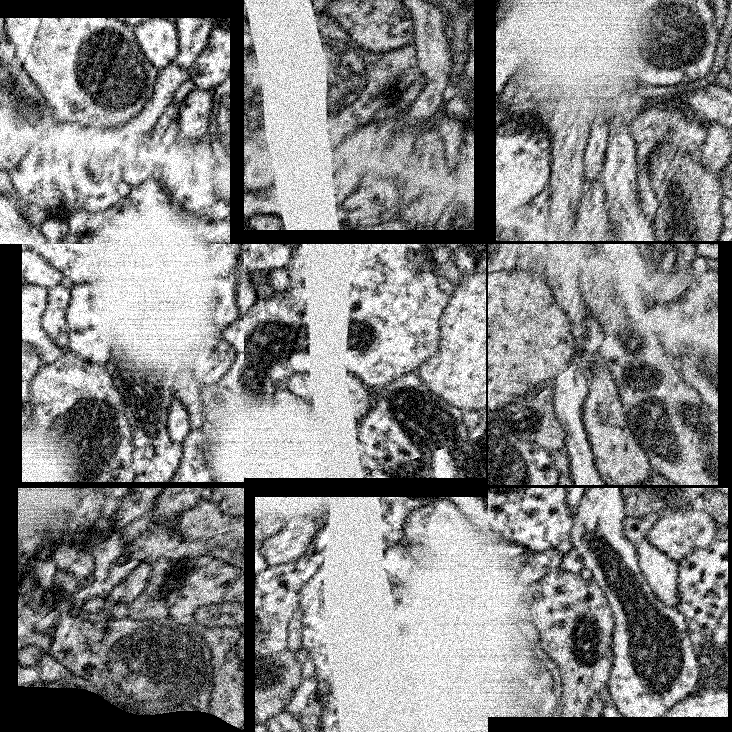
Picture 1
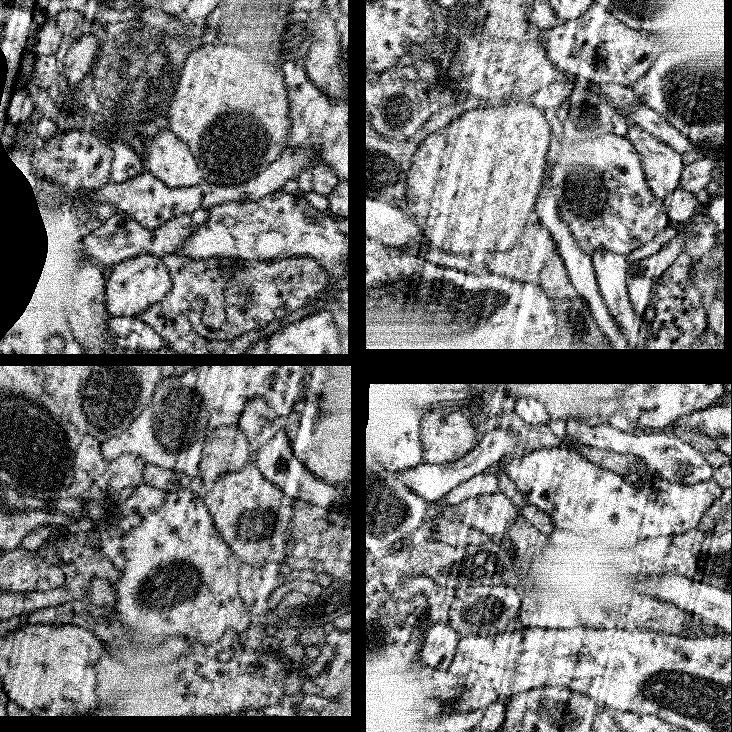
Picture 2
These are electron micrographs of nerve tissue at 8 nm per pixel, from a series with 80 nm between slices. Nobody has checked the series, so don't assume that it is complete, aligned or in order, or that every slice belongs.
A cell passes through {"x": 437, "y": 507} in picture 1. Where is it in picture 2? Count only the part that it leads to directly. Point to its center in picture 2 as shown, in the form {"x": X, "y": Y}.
{"x": 663, "y": 165}

